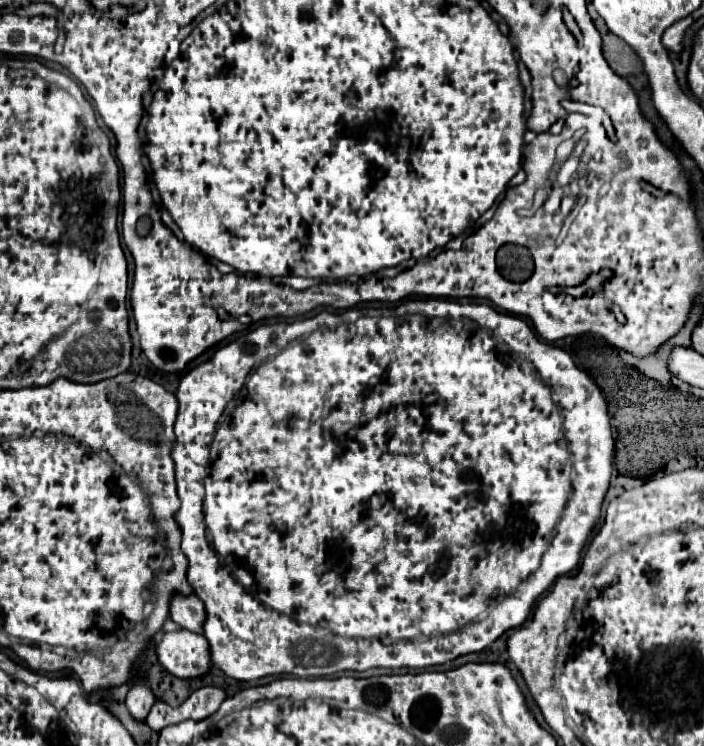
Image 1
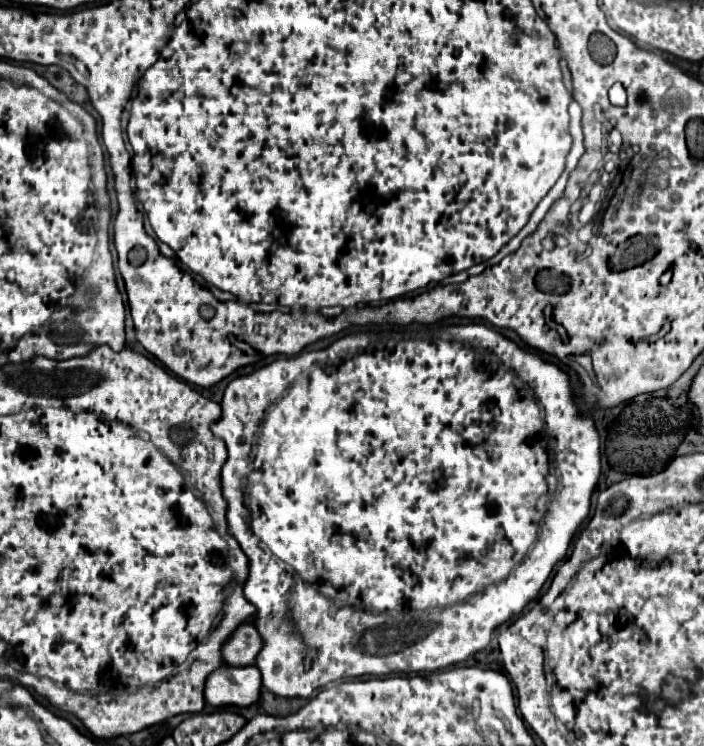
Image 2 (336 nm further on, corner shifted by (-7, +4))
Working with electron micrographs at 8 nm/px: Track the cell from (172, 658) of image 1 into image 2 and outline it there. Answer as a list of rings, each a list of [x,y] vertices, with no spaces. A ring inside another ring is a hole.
[[[230,666],[216,668],[204,684],[206,702],[212,706],[250,706],[260,696],[260,670],[256,666]]]

